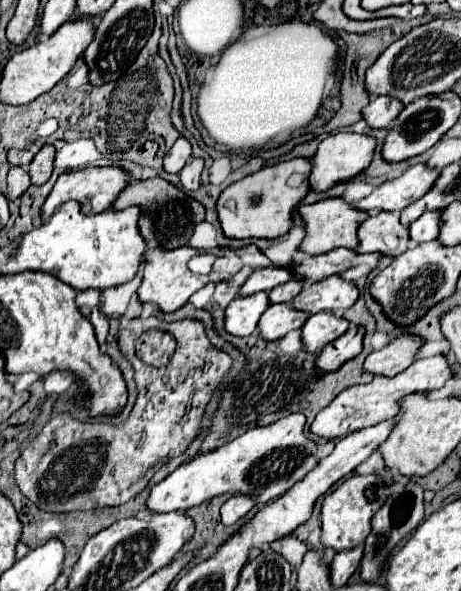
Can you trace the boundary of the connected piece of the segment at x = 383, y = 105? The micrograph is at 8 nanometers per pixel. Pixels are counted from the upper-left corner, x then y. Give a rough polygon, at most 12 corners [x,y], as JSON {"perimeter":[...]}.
{"perimeter":[[373,96],[363,118],[373,128],[387,128],[403,110],[391,96]]}

